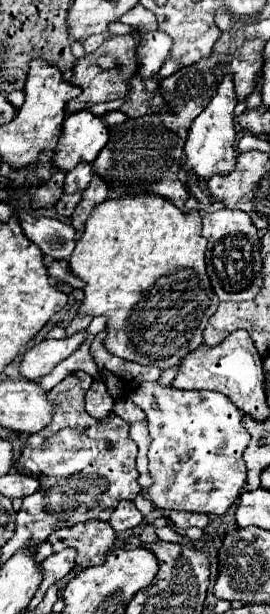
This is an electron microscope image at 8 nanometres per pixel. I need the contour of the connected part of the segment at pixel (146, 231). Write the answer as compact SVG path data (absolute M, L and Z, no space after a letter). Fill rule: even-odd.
M127 194L97 204L69 260L71 272L85 280L85 300L79 314L107 316L109 332L105 348L111 354L139 364L155 364L161 370L179 364L181 358L203 344L203 330L219 304L205 272L205 246L207 240L201 236L201 212L183 212L159 194Z

